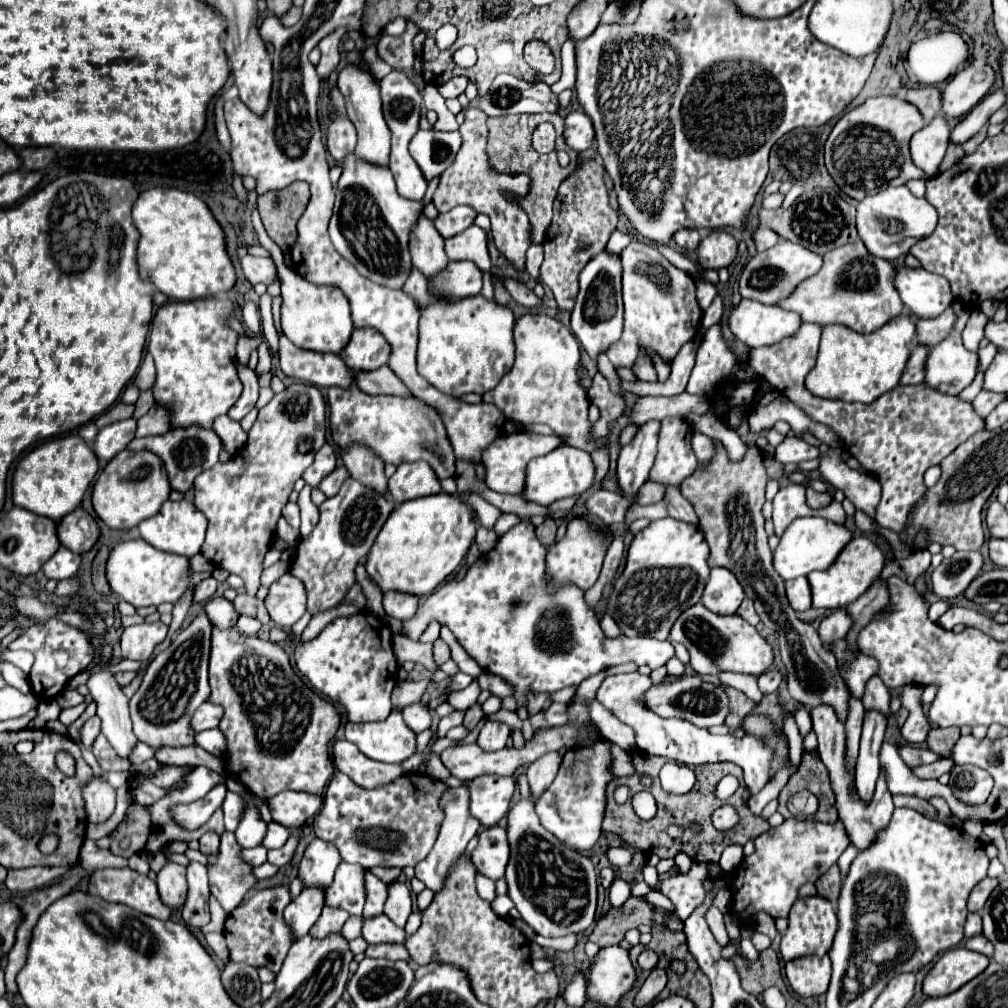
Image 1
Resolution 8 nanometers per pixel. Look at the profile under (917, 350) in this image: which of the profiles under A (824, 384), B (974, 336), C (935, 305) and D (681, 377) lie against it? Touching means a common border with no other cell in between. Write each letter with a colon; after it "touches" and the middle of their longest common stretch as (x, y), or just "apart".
A: touches (906, 361)
B: apart
C: apart
D: apart

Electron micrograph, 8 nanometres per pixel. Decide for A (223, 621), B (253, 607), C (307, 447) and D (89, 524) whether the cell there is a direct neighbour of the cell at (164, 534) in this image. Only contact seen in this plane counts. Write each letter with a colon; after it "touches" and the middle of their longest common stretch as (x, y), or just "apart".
A: apart
B: apart
C: touches (207, 524)
D: apart

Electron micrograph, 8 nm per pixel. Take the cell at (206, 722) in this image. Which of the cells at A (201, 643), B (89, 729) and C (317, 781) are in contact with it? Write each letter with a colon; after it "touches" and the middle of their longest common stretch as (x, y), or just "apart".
A: touches (191, 716)
B: apart
C: touches (221, 710)

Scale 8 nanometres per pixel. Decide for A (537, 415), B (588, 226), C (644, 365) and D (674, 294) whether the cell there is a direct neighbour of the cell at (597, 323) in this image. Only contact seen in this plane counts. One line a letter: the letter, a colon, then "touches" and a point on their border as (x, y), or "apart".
A: touches (576, 338)
B: touches (579, 276)
C: apart
D: touches (622, 302)

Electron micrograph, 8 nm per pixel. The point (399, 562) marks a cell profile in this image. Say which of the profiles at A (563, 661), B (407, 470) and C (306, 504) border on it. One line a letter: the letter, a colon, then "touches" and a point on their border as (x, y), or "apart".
A: touches (437, 588)
B: touches (419, 496)
C: apart

